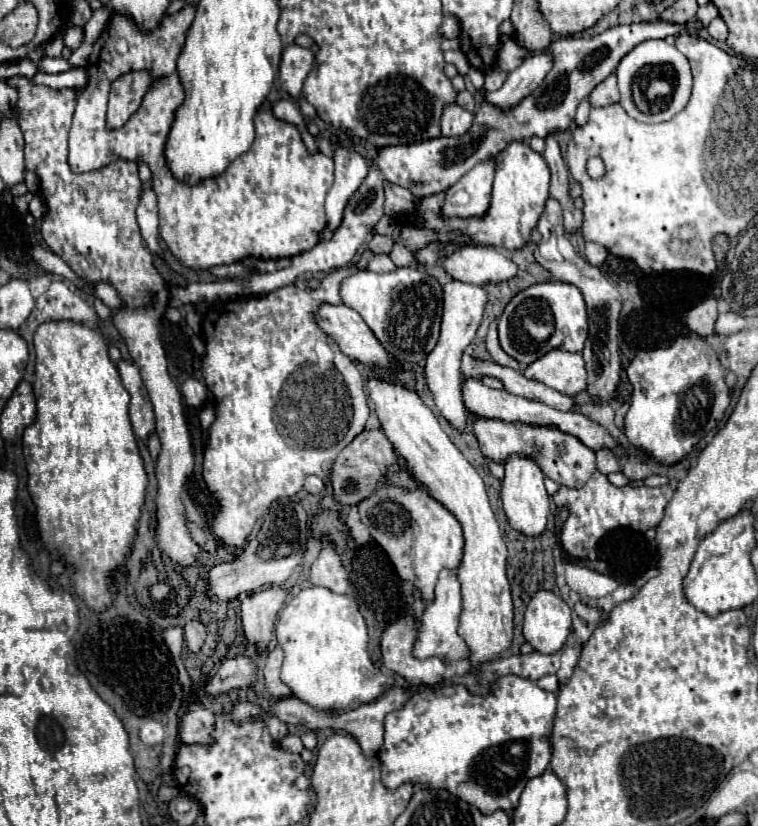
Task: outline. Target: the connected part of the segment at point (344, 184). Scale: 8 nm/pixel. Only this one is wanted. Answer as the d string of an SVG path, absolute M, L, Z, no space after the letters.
M337 146L335 154L335 182L327 194L327 202L325 202L325 210L327 210L327 228L333 234L341 222L343 222L343 210L351 198L351 194L355 194L355 190L359 188L359 184L363 182L363 178L367 176L369 168L365 158L355 152L353 148L345 148L345 146Z

